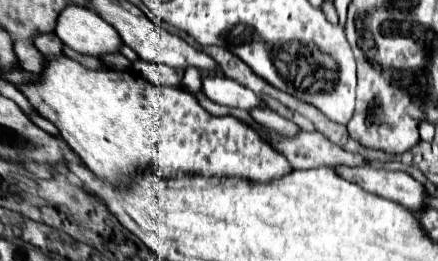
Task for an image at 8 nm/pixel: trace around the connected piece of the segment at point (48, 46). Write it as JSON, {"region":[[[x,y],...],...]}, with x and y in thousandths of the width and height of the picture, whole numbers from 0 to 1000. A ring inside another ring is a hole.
{"region":[[[94,130],[94,138],[80,138],[80,176],[94,192],[94,207],[121,215],[121,222],[144,215],[144,161],[139,161],[126,130]]]}

